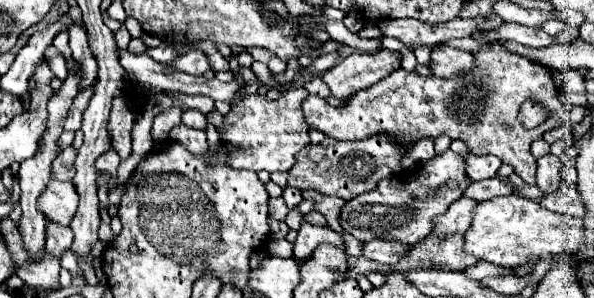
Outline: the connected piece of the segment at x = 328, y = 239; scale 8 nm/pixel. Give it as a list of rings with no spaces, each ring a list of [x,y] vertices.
[[[302,220],[300,230],[298,230],[298,238],[294,242],[294,256],[298,260],[304,260],[320,244],[334,244],[334,246],[340,246],[340,250],[346,250],[342,234],[334,232],[330,226],[316,226],[316,224],[310,224],[310,222]]]

